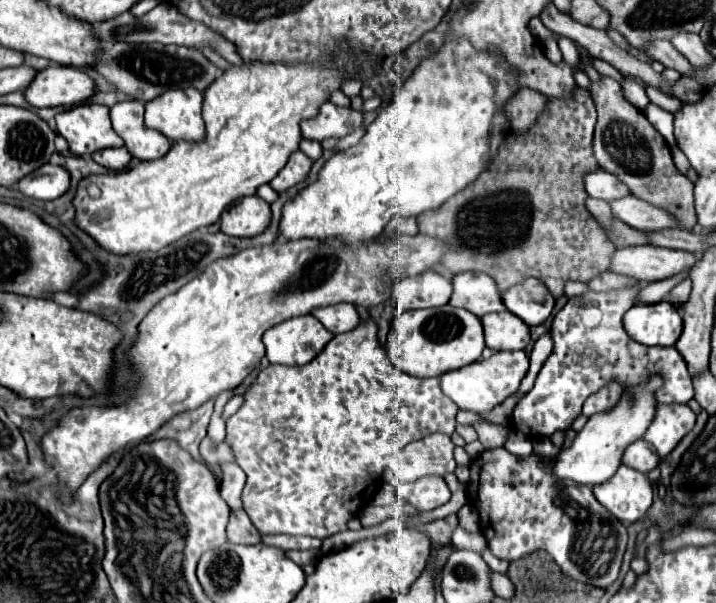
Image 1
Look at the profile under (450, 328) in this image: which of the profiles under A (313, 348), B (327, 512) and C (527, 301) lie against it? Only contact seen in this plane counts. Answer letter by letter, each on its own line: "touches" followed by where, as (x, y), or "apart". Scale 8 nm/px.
A: apart
B: touches (413, 375)
C: apart

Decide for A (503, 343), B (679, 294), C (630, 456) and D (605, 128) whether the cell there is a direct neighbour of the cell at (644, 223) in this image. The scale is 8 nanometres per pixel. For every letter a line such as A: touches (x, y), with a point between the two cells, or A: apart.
A: apart
B: apart
C: apart
D: touches (657, 206)

